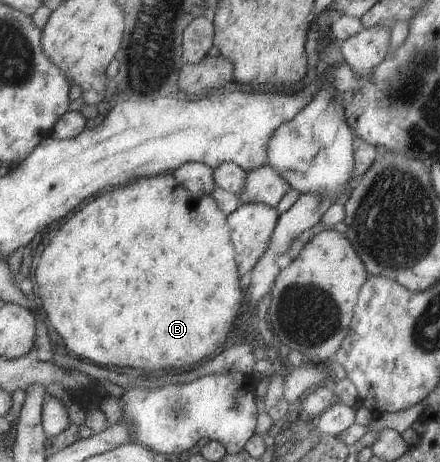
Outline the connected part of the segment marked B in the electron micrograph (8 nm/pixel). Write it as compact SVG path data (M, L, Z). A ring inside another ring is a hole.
M171 172L134 179L131 183L111 190L103 196L96 196L61 227L61 232L53 238L53 242L47 246L36 265L35 276L40 295L38 300L44 308L43 313L62 337L67 352L75 354L77 358L92 361L93 364L141 368L149 373L163 368L187 369L206 356L217 356L221 352L219 346L225 342L231 328L238 326L239 308L245 293L239 286L240 275L228 230L226 216L219 210L215 200L209 195L201 196L189 192L189 189L177 182Z

